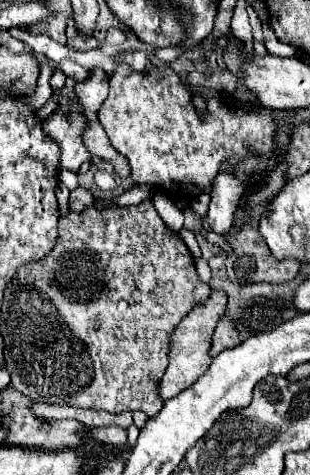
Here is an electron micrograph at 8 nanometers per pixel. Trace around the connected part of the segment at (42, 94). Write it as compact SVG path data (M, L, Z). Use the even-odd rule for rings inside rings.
M40 66L37 88L33 93L29 94L29 99L25 99L25 102L31 107L41 108L52 96L53 91L49 84L52 74L52 70L49 67Z

